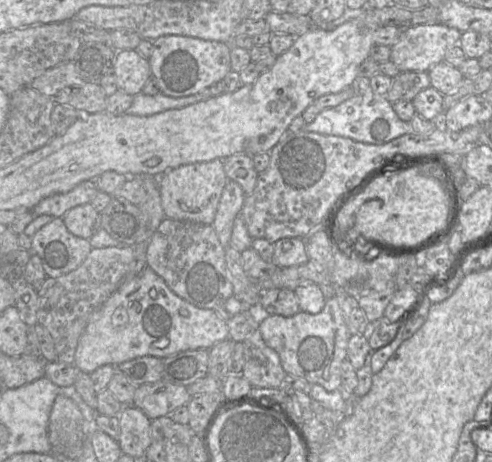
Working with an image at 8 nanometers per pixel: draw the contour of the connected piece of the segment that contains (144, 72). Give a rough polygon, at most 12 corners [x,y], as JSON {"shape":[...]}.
{"shape":[[136,49],[115,53],[118,89],[132,96],[151,77],[148,59]]}

